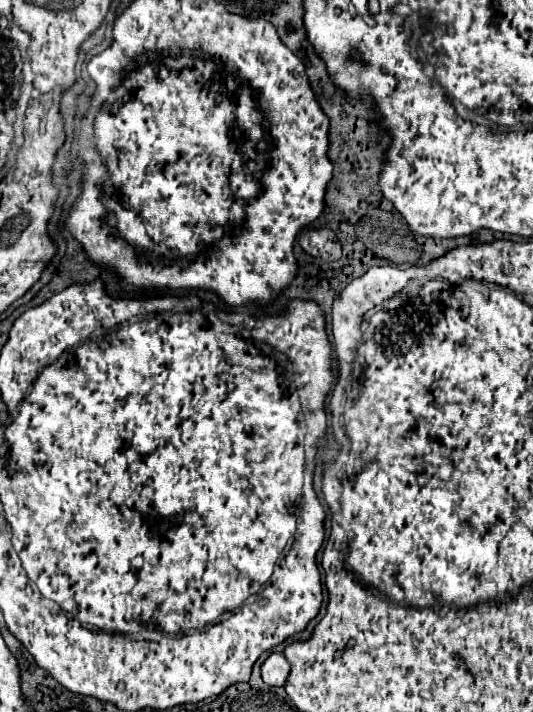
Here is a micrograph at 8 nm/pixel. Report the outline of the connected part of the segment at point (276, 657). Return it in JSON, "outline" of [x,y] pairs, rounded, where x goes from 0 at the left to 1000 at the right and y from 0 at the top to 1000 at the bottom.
{"outline":[[[510,917],[492,934],[492,954],[507,965],[529,965],[540,954],[540,945],[544,945],[544,934],[525,917]]]}

